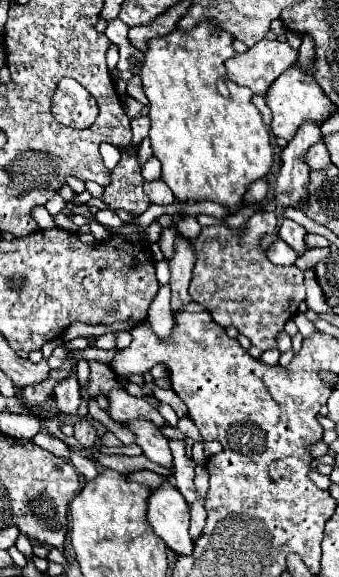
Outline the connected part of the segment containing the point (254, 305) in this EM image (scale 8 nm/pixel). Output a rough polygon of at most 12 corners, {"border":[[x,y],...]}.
{"border":[[274,212],[240,230],[206,226],[190,296],[260,350],[298,312],[302,272],[258,242]]}

